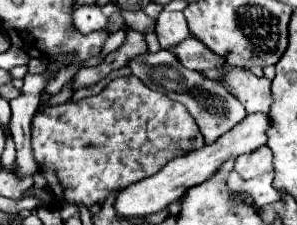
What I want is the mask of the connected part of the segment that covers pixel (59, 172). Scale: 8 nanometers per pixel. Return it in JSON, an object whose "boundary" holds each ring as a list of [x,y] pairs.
{"boundary":[[[135,75],[113,79],[99,95],[47,107],[35,115],[31,125],[33,155],[41,167],[53,199],[57,203],[83,203],[85,207],[103,203],[107,195],[155,175],[171,159],[187,155],[203,145],[203,135],[187,109],[183,109],[181,103],[169,99],[167,95],[145,87]]]}

